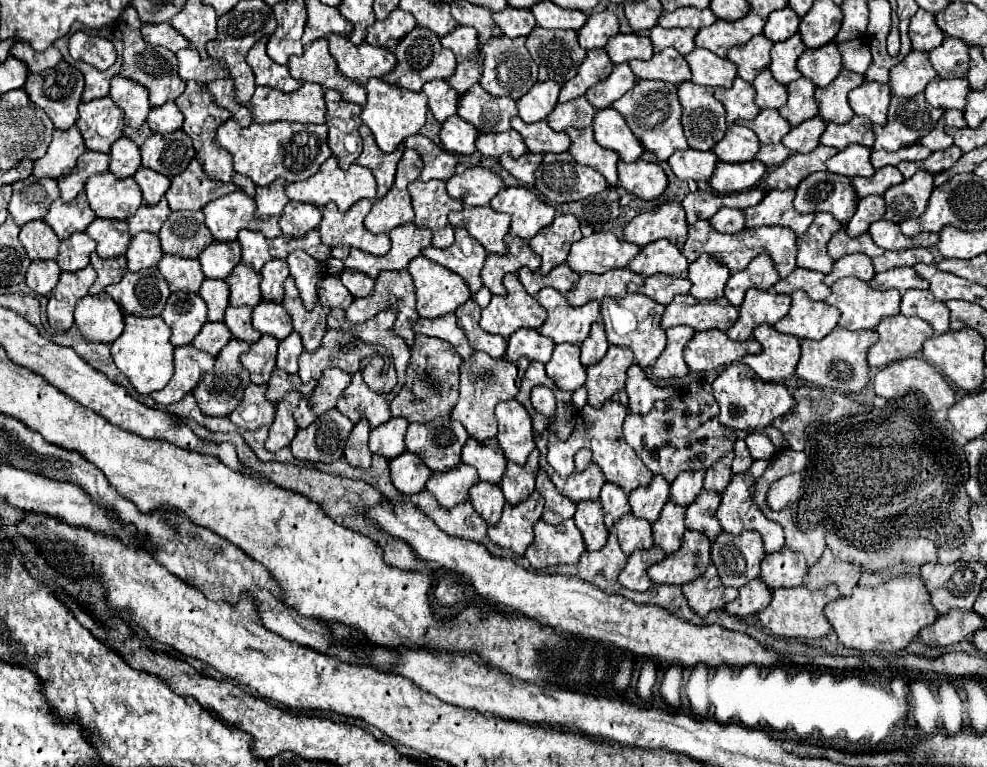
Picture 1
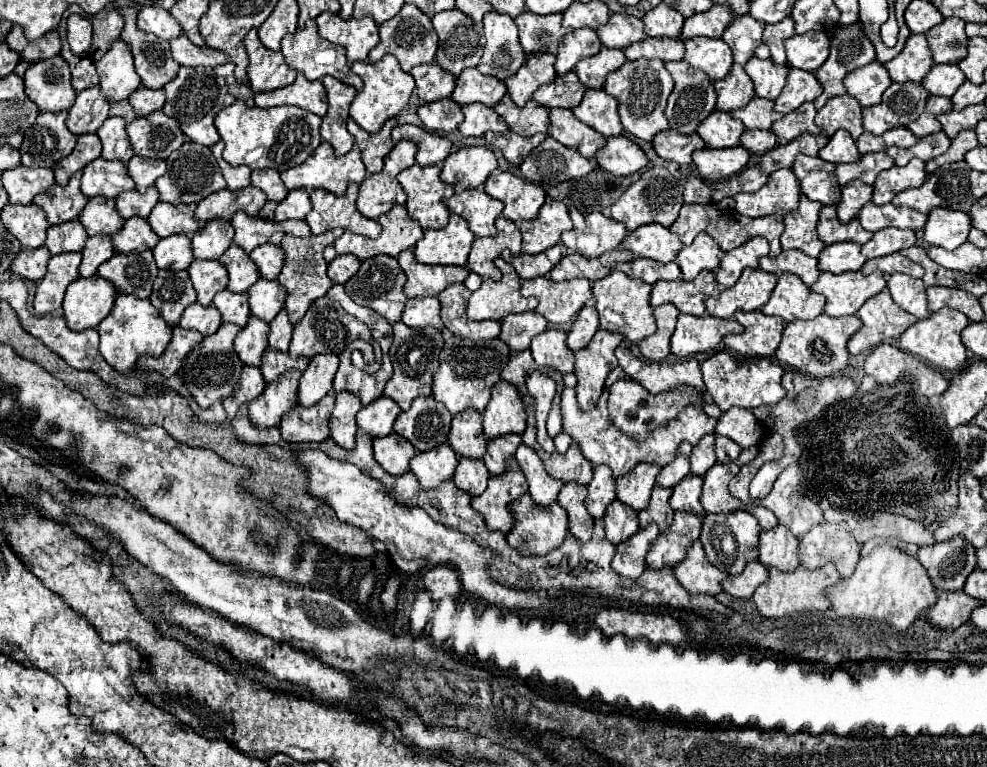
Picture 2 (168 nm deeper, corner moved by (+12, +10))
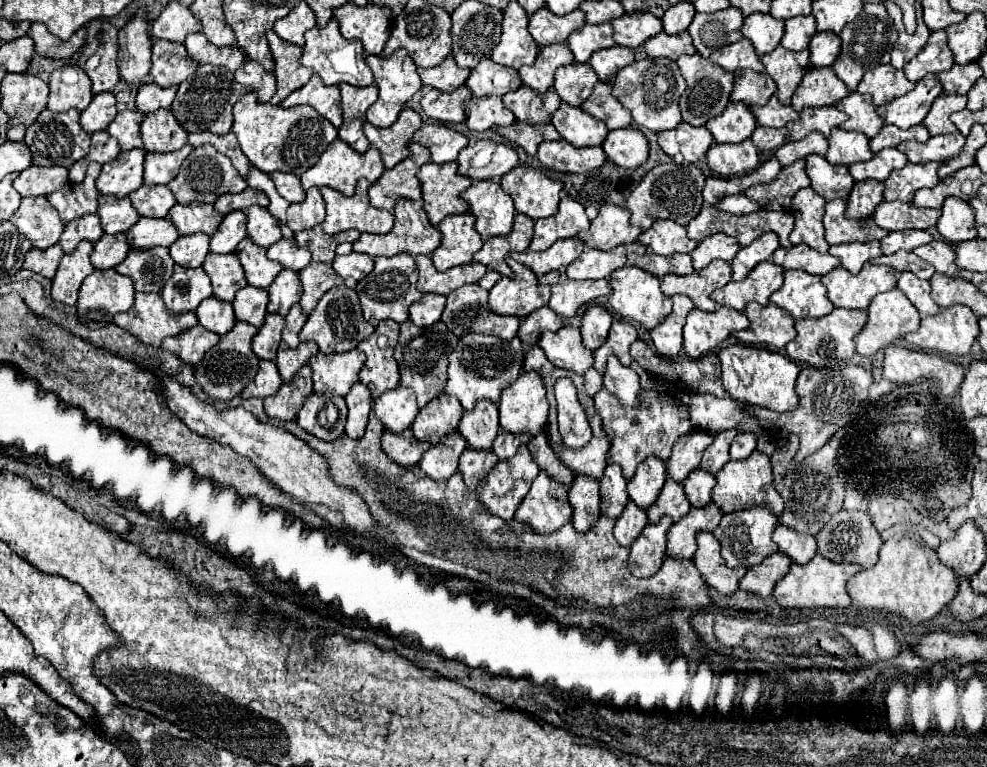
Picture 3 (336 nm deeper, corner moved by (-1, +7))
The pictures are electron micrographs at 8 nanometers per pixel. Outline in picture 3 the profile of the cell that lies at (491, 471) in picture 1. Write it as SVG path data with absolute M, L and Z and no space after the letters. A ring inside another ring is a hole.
M478 401L478 407L464 413L460 425L460 435L476 451L490 449L498 435L498 407L492 401Z

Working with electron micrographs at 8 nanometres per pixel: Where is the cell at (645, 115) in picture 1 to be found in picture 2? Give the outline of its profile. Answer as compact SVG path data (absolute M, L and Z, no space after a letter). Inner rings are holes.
M647 58L625 62L621 68L607 74L607 82L605 82L605 92L615 96L619 102L619 116L623 128L629 134L647 142L651 142L657 132L669 130L663 112L671 90L673 90L673 78L667 74L665 64L661 60L647 60Z

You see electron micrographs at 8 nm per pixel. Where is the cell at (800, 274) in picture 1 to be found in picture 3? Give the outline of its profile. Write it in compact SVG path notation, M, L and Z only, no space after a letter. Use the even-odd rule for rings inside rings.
M796 245L792 249L778 249L774 253L774 263L780 265L782 269L802 269L810 275L818 275L824 277L826 273L830 273L832 269L840 267L840 261L836 257L830 257L828 253L818 253L806 245Z

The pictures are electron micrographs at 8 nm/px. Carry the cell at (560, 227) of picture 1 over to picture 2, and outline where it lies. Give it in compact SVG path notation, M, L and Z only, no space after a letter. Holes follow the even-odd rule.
M557 200L545 202L537 218L519 224L523 234L523 252L539 254L549 246L555 246L561 240L561 234L569 228L573 228L573 222L569 218L567 206Z

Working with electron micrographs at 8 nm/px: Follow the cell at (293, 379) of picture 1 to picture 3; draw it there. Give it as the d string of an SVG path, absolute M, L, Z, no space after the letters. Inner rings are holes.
M284 343L278 347L278 357L276 357L276 365L278 371L282 375L284 381L290 381L304 365L310 363L310 359L318 355L318 345L314 343L300 343L296 349L286 347Z

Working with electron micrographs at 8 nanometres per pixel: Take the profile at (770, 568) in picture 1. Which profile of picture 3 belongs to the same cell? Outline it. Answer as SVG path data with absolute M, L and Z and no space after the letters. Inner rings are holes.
M778 525L774 531L774 541L778 543L780 551L786 553L800 565L806 565L816 555L816 539L808 533L798 533L786 525Z

